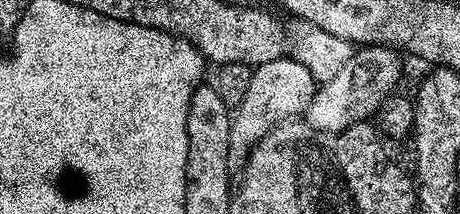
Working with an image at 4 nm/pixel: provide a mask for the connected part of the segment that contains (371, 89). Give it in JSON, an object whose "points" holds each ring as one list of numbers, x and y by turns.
{"points":[[381,44,359,47,332,79,317,85,312,102,304,113,305,123,316,132,343,132,348,126,369,121,397,89,394,87,402,76,398,56,394,48]]}

